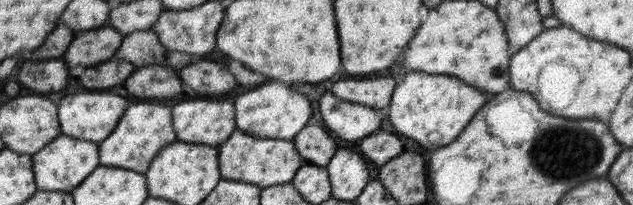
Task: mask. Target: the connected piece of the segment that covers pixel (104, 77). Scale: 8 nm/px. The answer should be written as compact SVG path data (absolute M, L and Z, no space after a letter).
M115 58L105 61L105 64L86 68L79 80L87 88L111 88L124 84L136 70L132 62Z

